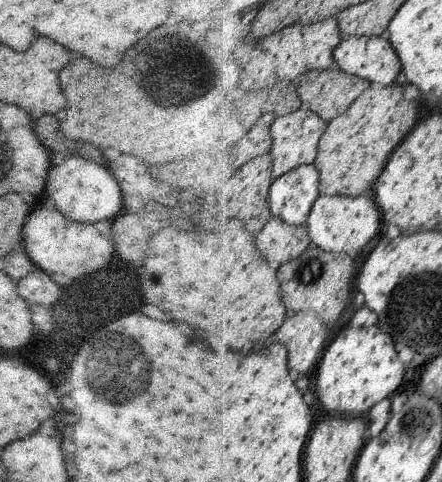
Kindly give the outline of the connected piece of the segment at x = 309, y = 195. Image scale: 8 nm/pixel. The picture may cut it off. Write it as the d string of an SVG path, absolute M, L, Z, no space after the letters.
M316 164L302 165L274 181L271 188L271 209L274 216L283 218L291 225L306 225L321 195L321 170Z

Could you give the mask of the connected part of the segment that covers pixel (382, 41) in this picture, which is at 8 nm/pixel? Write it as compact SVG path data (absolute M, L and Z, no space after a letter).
M388 36L352 37L335 50L336 65L348 74L393 85L404 72L403 62Z

